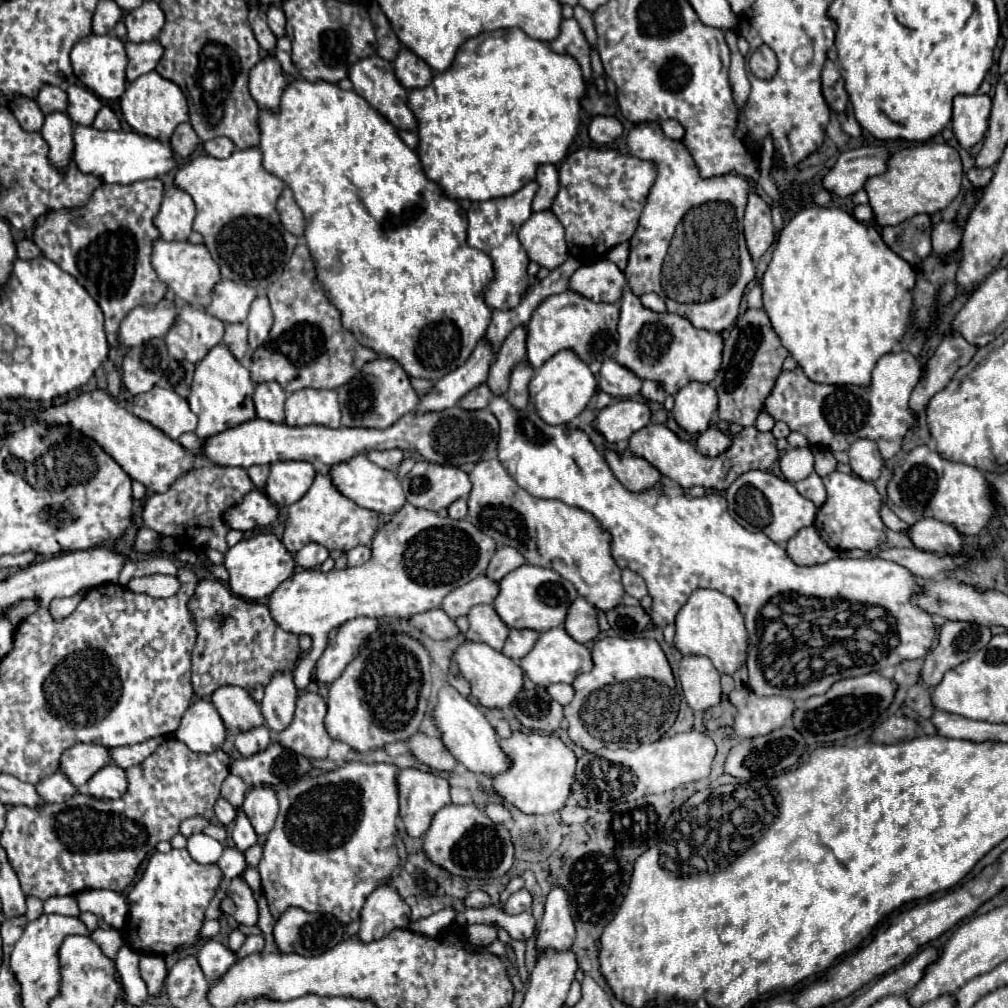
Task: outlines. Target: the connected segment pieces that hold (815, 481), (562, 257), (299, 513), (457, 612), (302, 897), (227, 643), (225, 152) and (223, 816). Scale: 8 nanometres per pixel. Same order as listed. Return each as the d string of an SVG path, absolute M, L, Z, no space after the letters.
M815 472L809 474L805 480L795 482L795 488L797 488L797 492L799 492L801 496L809 498L815 506L821 506L821 504L825 502L825 498L827 498L827 494L825 494L825 486L823 486L823 480L821 480L821 476L815 474Z
M551 210L533 212L519 230L519 240L529 258L547 270L553 270L567 260L567 244L563 236L563 226Z
M317 474L313 486L309 492L295 504L289 506L289 518L287 518L287 528L283 534L283 544L285 548L295 554L309 542L323 544L327 550L341 550L349 552L351 548L359 544L369 544L371 538L377 532L379 520L377 512L367 510L357 506L353 500L343 496L335 486L333 480L327 474Z
M477 576L473 582L467 582L465 586L449 592L441 604L441 610L451 618L467 616L473 606L491 604L497 592L499 586L493 580L489 580L487 576Z
M349 762L343 768L319 774L319 776L307 776L305 780L299 780L295 786L283 788L277 792L279 798L279 816L277 822L273 826L273 830L267 834L265 840L265 848L263 848L263 858L259 862L259 872L261 872L261 886L263 886L263 894L269 902L271 914L275 918L279 918L289 906L299 906L307 912L329 912L333 916L337 916L343 924L349 924L351 920L359 918L359 912L367 900L367 896L381 884L385 884L389 878L393 878L399 866L399 854L395 848L395 840L397 840L397 814L399 814L399 794L397 794L397 768L393 764L361 764L361 762Z
M201 580L191 602L189 610L197 620L197 644L193 650L193 676L191 684L199 698L209 698L221 686L241 686L247 692L253 692L257 684L267 686L271 676L279 670L289 670L299 660L299 638L277 626L271 618L269 608L259 602L249 602L231 594L219 580Z
M213 138L205 142L205 152L215 158L229 158L235 152L235 146L229 138Z
M217 798L217 802L215 802L215 816L217 816L217 820L223 826L229 826L237 818L237 810L225 798Z

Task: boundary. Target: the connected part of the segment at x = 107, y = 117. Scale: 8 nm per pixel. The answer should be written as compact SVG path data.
M103 106L97 112L97 118L93 120L93 128L97 128L97 130L119 130L121 126L119 126L119 120L113 114L113 110L109 106Z

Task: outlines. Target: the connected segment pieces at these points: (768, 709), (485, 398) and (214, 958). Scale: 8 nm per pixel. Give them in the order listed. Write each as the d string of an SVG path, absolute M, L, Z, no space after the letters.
M733 690L729 694L729 700L739 710L739 714L735 716L733 732L731 732L733 738L753 738L753 736L769 734L769 732L785 726L793 714L793 702L789 698L781 698L781 696L757 696L751 690Z
M481 384L479 388L471 390L465 398L461 398L459 406L465 408L465 410L481 410L481 408L487 408L489 406L491 396L493 396L493 392L489 390L489 386Z
M207 940L199 948L197 960L207 978L221 978L237 962L237 954L217 940Z

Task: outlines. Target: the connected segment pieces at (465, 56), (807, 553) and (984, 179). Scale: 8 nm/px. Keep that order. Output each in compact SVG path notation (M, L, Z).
M521 28L493 30L493 32L483 32L475 38L469 38L457 50L455 62L449 70L437 74L429 86L411 90L409 96L407 96L407 106L411 108L411 112L415 114L415 120L417 120L417 136L419 136L417 154L421 158L421 164L423 164L423 170L425 170L427 178L437 182L441 186L441 190L445 192L445 196L449 196L453 200L471 200L471 202L477 200L477 202L481 202L481 200L489 200L489 198L503 198L503 196L509 196L509 194L517 192L521 186L525 186L525 182L535 178L537 166L559 164L565 158L567 148L573 142L573 138L577 134L579 120L581 120L579 100L583 98L583 94L585 94L585 82L583 82L579 64L571 56L563 56L563 54L553 52L545 42L529 38Z
M815 526L809 528L801 528L787 544L785 550L789 554L789 558L799 564L799 566L813 566L813 564L823 564L831 558L837 556L837 552L833 548L829 548L819 532L815 530Z
M973 166L973 168L969 168L967 170L967 178L969 178L969 182L975 186L975 188L985 188L987 184L989 184L989 180L993 178L993 168L977 168L977 166Z

